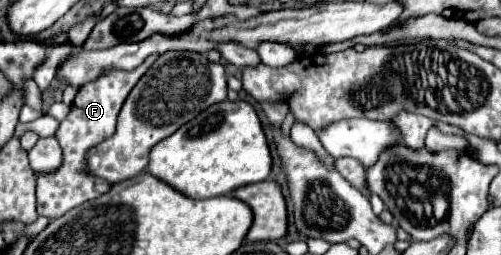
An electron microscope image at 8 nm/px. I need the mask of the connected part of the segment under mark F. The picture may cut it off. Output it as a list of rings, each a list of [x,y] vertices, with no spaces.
[[[149,57],[143,65],[133,69],[131,73],[107,73],[99,81],[93,81],[79,89],[73,109],[67,115],[65,121],[61,121],[55,137],[59,139],[59,145],[63,149],[63,165],[55,173],[43,173],[35,175],[37,179],[37,213],[49,219],[61,217],[71,207],[77,207],[85,201],[97,199],[101,193],[109,191],[109,185],[87,175],[85,169],[85,153],[91,145],[97,145],[105,137],[111,137],[115,133],[115,121],[119,115],[119,109],[123,101],[127,99],[129,91],[135,87],[135,83],[141,79],[141,75],[153,65],[155,57]]]

